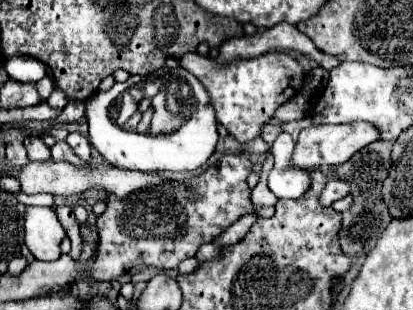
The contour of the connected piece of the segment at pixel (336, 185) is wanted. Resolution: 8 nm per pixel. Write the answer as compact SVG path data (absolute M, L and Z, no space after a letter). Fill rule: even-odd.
M330 179L322 191L322 197L320 197L320 203L322 205L332 205L334 201L346 197L350 193L350 185L346 181L340 181L340 179Z

